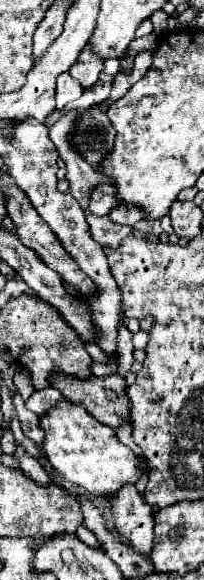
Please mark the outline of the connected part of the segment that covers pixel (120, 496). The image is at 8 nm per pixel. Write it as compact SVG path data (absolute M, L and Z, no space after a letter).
M127 485L121 487L121 491L115 491L109 501L115 529L137 553L149 557L153 549L153 513L147 503L143 503L143 495L135 485Z

